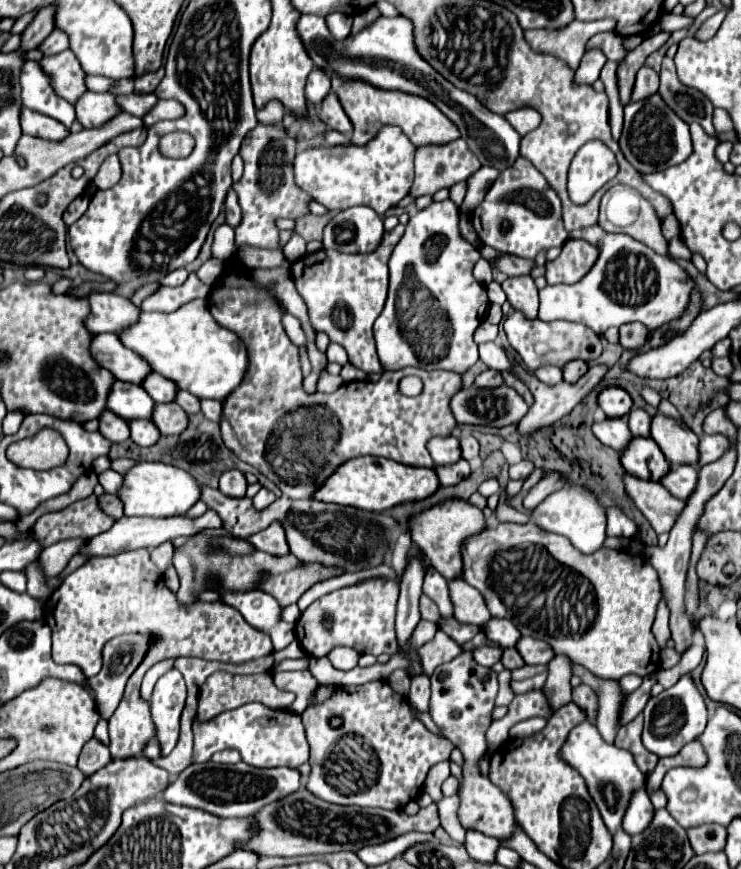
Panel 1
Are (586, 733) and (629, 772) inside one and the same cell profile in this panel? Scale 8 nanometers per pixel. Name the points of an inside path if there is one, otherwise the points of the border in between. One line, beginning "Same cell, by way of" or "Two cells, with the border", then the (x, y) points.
Same cell, by way of (584, 755), (629, 771)

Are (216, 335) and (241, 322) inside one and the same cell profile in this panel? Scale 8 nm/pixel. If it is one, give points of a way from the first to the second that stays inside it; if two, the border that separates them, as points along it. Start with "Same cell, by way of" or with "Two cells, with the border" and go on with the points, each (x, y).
Two cells, with the border (207, 299), (210, 314), (216, 319), (216, 322), (220, 326), (235, 332), (242, 338), (245, 342), (245, 347), (248, 349), (248, 369), (240, 385)

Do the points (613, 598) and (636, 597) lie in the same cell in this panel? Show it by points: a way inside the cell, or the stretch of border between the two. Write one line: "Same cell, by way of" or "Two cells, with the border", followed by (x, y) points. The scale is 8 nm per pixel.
Same cell, by way of (625, 595)

